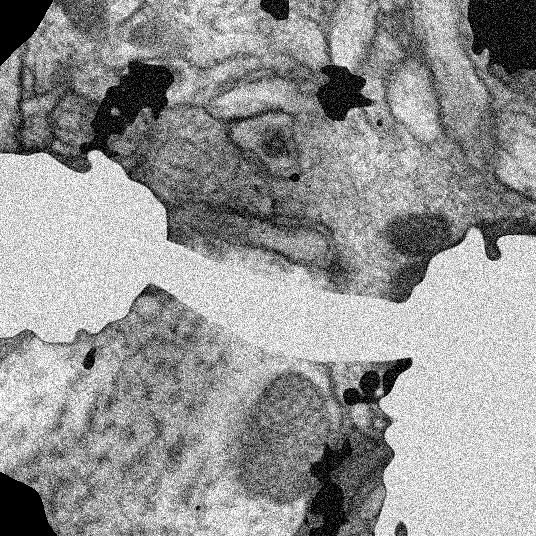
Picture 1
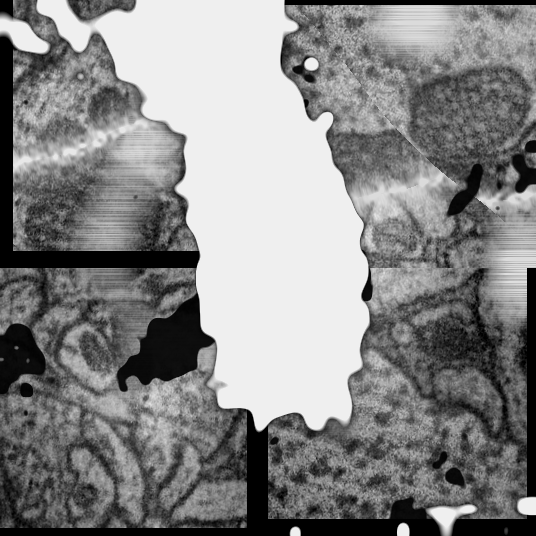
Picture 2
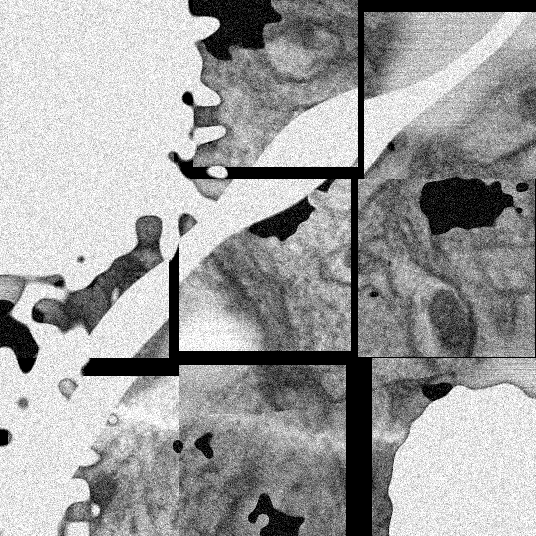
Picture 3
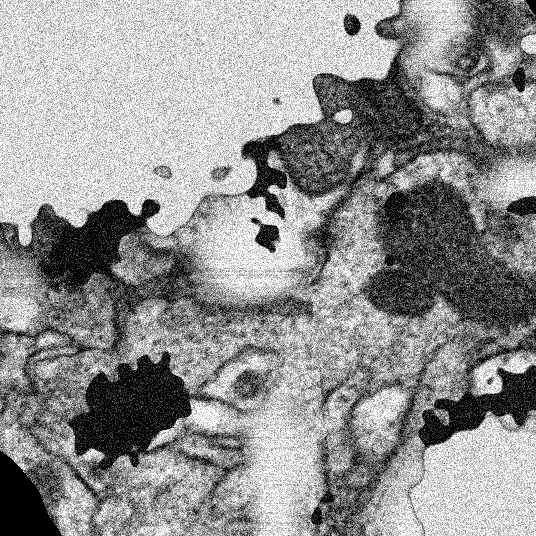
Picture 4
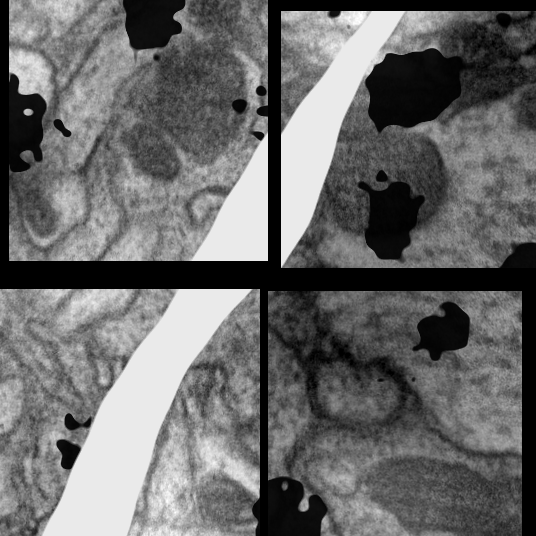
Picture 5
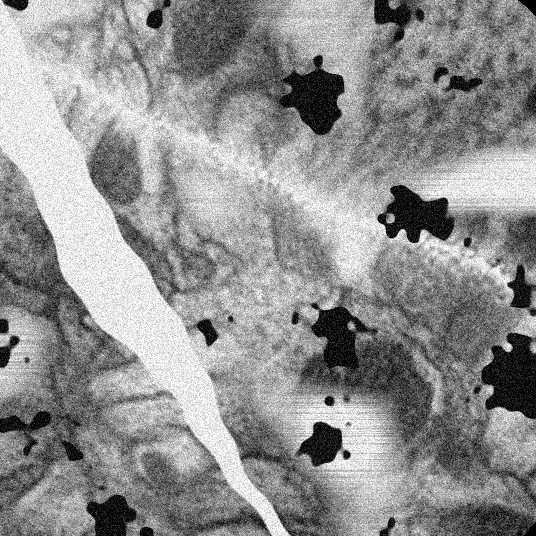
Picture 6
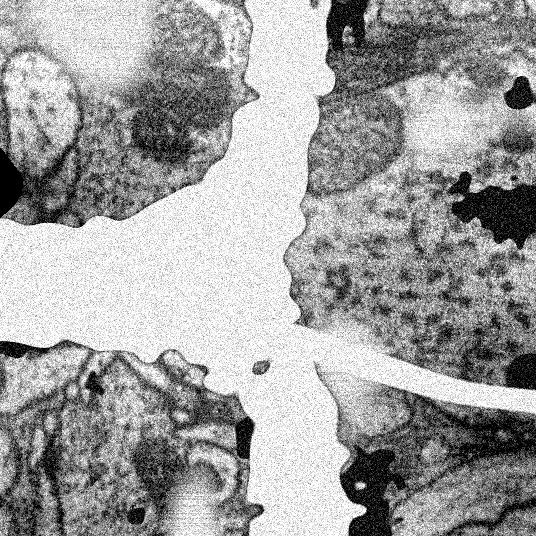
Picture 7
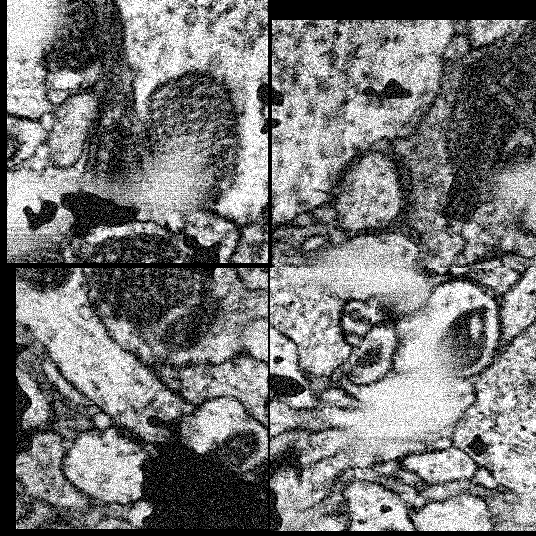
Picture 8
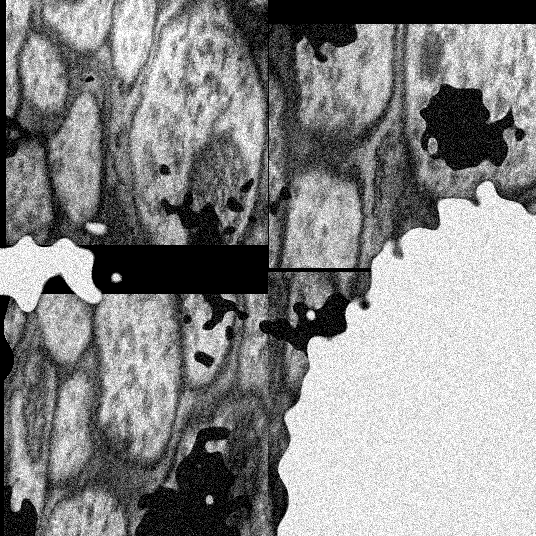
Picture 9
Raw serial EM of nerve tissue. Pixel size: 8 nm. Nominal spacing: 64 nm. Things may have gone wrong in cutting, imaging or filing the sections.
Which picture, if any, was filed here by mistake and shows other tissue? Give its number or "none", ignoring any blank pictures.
9

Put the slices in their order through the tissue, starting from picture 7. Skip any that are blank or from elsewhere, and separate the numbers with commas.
7, 2, 1, 4, 3, 6, 5, 8

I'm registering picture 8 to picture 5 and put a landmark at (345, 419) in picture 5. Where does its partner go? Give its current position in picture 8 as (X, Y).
(405, 202)

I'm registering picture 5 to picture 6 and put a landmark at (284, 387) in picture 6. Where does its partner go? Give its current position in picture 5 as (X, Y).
(138, 182)

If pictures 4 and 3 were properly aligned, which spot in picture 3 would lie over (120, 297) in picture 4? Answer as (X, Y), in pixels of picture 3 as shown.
(404, 397)

